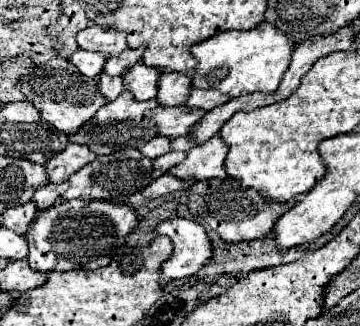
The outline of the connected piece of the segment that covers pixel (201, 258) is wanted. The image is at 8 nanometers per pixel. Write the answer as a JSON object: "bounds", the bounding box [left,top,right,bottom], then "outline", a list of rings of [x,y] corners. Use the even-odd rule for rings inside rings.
{"bounds":[154,217,212,281],"outline":[[[170,217],[154,227],[154,231],[158,235],[170,237],[174,245],[172,255],[160,267],[160,277],[164,281],[196,275],[212,255],[210,239],[204,227],[196,221]]]}

